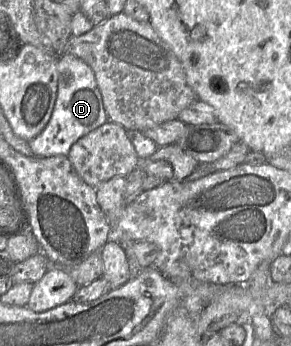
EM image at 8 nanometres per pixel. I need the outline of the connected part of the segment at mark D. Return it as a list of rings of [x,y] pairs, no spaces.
[[[65,53],[57,63],[57,96],[45,128],[28,141],[35,157],[68,156],[71,146],[81,137],[108,121],[102,95],[93,70],[82,59]]]

